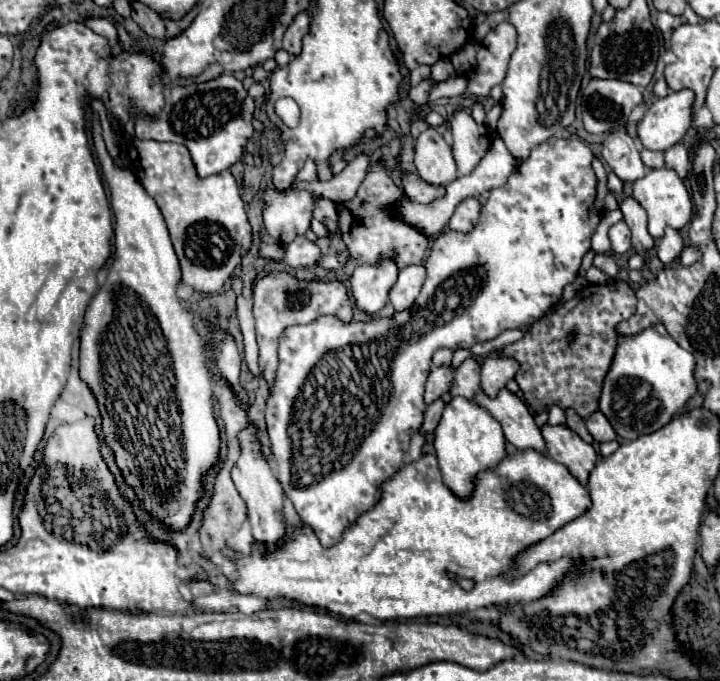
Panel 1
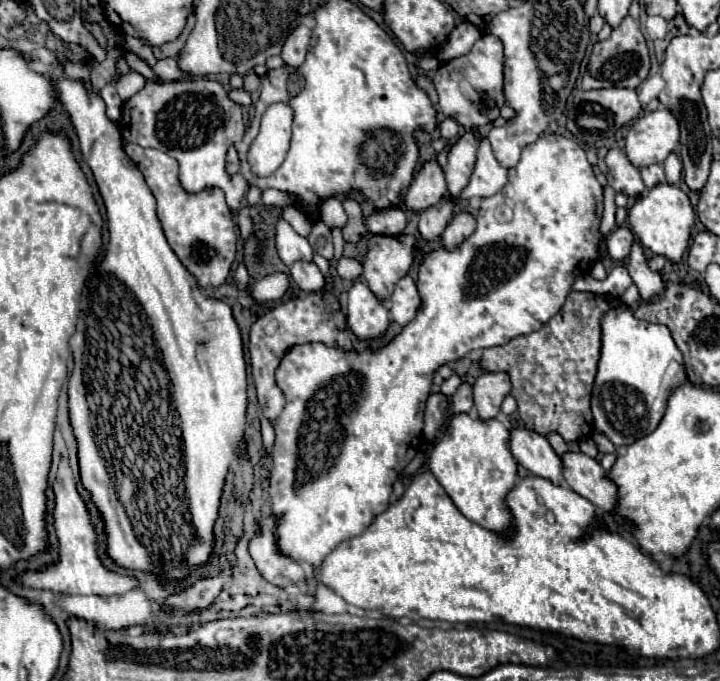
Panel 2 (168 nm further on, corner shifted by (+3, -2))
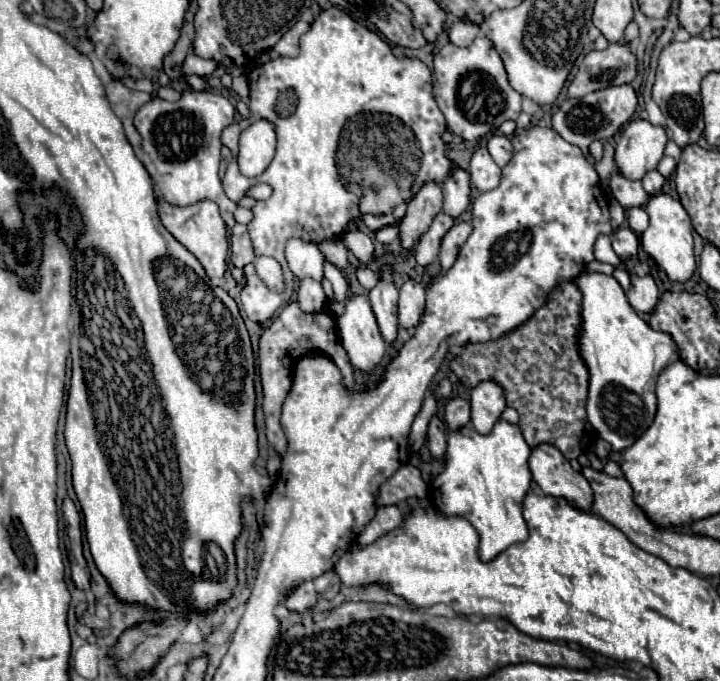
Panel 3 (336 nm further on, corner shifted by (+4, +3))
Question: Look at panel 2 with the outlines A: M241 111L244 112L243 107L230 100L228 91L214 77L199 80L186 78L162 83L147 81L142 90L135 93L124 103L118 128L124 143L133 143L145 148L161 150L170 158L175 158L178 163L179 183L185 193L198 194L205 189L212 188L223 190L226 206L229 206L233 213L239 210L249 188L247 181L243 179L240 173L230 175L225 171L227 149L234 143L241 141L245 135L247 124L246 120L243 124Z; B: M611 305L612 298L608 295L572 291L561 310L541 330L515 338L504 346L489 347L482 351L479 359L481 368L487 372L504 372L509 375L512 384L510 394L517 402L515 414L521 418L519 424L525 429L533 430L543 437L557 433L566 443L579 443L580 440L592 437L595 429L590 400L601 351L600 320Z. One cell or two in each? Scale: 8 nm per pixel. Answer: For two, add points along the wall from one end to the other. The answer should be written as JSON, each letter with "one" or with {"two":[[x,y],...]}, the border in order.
{"A":"one","B":"one"}

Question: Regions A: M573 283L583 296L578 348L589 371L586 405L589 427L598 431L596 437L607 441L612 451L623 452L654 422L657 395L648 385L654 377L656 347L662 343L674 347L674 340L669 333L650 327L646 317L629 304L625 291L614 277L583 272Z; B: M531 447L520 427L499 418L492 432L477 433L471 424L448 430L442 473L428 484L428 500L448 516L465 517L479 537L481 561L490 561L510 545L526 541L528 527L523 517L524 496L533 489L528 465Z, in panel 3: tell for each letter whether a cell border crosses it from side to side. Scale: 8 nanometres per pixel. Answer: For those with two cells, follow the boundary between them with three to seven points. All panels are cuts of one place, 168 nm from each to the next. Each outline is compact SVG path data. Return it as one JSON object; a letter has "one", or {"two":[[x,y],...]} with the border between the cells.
{"A":"one","B":"one"}

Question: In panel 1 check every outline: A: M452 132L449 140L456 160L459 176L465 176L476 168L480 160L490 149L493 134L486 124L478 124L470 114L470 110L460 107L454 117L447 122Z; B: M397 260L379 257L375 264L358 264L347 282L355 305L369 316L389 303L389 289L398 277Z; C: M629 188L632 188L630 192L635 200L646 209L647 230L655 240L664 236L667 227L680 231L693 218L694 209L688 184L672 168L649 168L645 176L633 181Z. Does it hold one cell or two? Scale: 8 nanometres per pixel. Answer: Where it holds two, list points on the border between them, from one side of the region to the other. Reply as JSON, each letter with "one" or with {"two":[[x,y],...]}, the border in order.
{"A":"one","B":"one","C":"one"}

